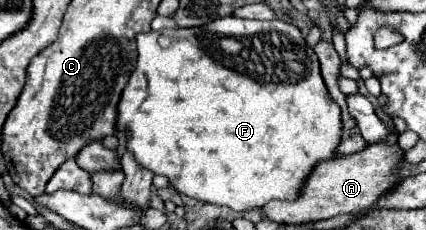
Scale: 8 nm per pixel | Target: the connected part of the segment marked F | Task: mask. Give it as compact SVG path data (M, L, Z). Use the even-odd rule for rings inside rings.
M223 17L197 29L141 33L137 51L137 67L119 101L117 127L127 133L127 149L133 151L137 163L167 177L181 195L239 213L261 209L273 199L295 201L313 167L337 157L341 109L329 99L319 59L293 23ZM221 37L245 39L245 63L235 63L221 53Z

